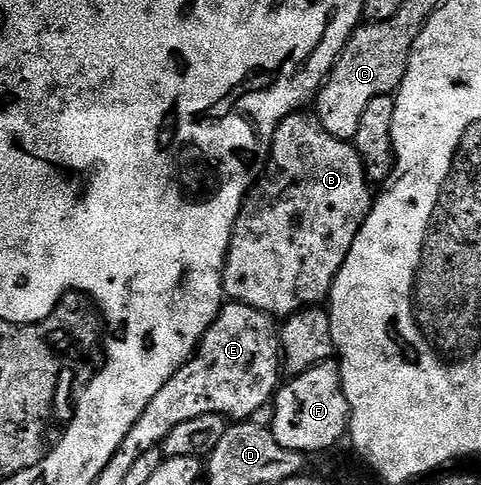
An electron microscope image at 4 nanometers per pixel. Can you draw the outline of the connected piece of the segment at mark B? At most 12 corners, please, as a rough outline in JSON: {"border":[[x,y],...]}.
{"border":[[287,115],[251,184],[225,296],[323,304],[372,212],[355,146]]}

